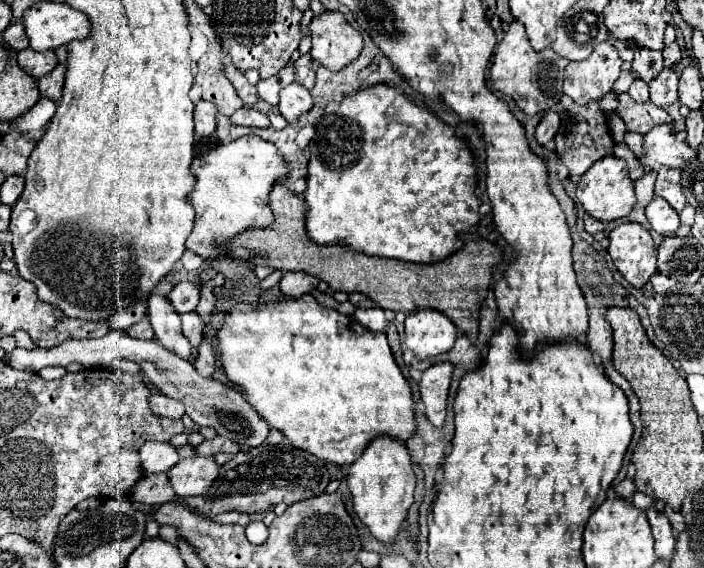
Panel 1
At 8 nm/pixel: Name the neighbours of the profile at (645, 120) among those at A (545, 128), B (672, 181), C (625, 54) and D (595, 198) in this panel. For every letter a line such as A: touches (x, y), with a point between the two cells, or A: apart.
A: apart
B: apart
C: apart
D: apart

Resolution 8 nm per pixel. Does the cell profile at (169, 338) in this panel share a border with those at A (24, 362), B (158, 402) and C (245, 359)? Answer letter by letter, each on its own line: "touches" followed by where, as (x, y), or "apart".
A: touches (170, 350)
B: apart
C: apart

